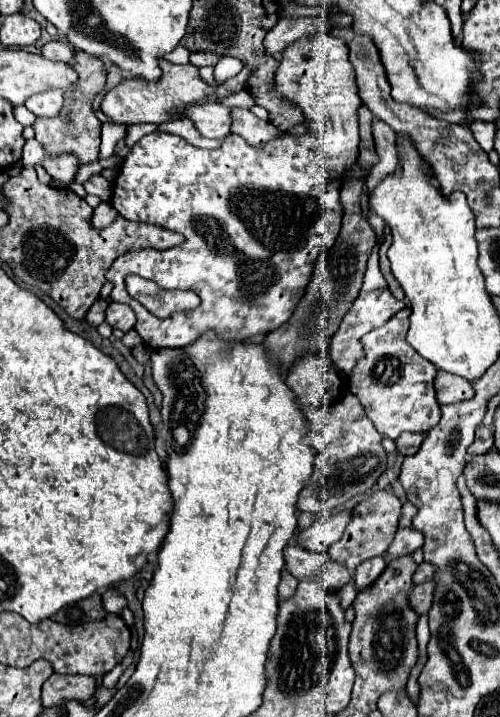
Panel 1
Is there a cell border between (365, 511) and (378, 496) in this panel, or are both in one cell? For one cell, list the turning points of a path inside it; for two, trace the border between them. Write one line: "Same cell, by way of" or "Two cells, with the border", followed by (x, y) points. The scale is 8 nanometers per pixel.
Same cell, by way of (368, 504)

